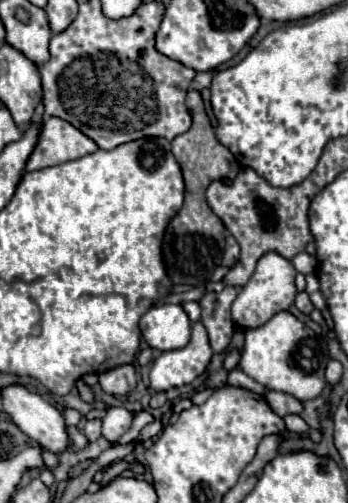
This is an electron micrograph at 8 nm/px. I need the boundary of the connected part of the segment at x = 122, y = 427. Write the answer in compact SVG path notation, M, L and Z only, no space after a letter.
M110 407L102 419L102 437L110 443L116 443L130 427L132 413L124 407Z

